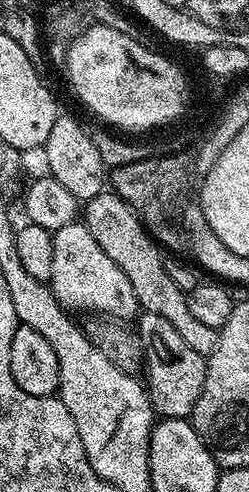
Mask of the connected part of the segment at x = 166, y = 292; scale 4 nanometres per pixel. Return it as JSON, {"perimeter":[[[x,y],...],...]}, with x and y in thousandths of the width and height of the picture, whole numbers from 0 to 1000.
{"perimeter":[[[426,384],[337,407],[333,451],[414,514],[430,514],[430,522],[446,522],[446,530],[494,547],[510,571],[526,571],[526,587],[542,587],[550,620],[570,634],[602,632],[671,650],[719,675],[719,685],[735,685],[735,693],[783,709],[783,717],[831,726],[871,707],[880,675],[847,669],[847,661],[811,661],[795,648],[767,644],[767,628],[751,628],[743,610],[747,593],[727,591],[687,563],[671,563],[667,520],[631,488],[598,476],[554,423],[494,409],[494,400],[446,384]]]}

